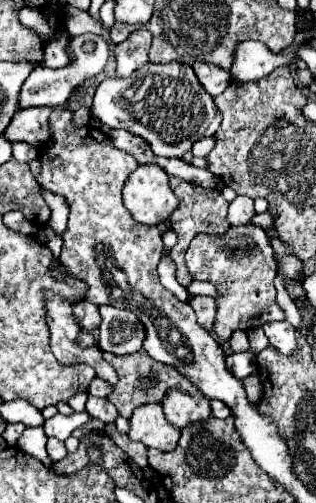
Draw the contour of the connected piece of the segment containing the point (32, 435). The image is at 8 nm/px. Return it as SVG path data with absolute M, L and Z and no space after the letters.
M42 426L38 427L26 427L23 434L18 439L17 447L25 453L33 455L36 459L39 459L47 467L51 469L53 461L47 454L46 443L47 435Z

